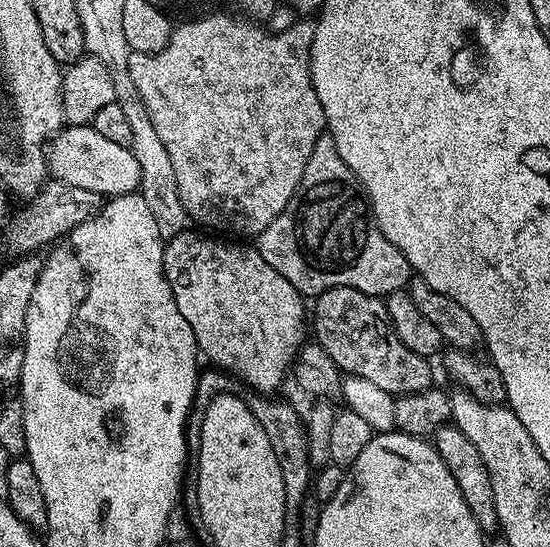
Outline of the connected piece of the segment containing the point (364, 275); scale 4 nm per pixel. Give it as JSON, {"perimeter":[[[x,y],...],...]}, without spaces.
{"perimeter":[[[328,133],[321,135],[315,141],[315,149],[311,149],[311,157],[307,161],[307,169],[303,169],[303,177],[283,213],[263,229],[261,235],[256,236],[257,252],[275,269],[275,273],[283,273],[291,285],[300,291],[302,296],[313,297],[327,289],[336,287],[350,287],[359,289],[359,293],[387,297],[396,291],[406,290],[410,286],[411,268],[407,257],[383,237],[379,225],[373,220],[373,213],[369,200],[365,198],[365,191],[361,182],[347,169],[347,161],[339,157],[339,149],[335,149],[335,141]]]}

